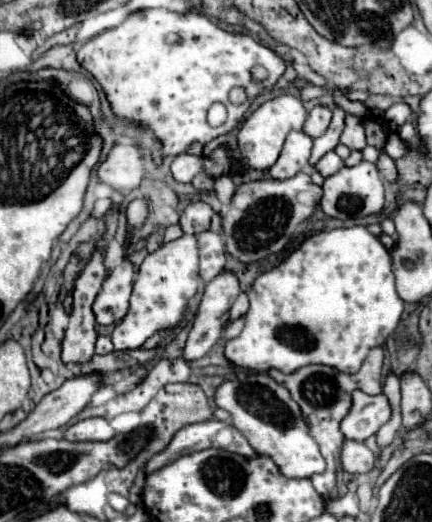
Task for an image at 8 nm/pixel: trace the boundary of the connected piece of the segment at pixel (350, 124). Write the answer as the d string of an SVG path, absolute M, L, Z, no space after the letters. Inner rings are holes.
M347 115L345 117L345 129L341 133L341 139L339 139L345 147L349 147L351 151L357 149L361 151L367 143L365 143L365 131L363 131L363 121L353 117L353 115Z

